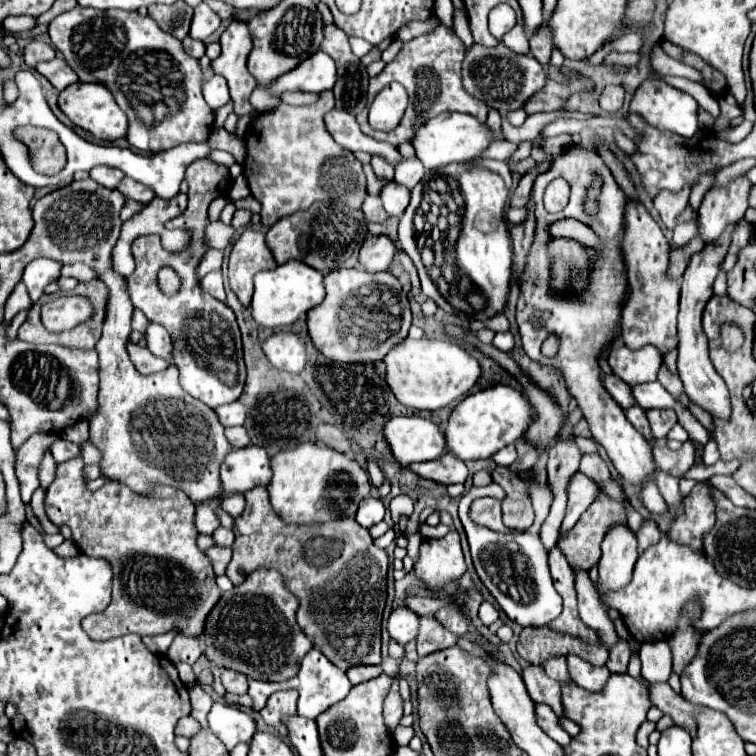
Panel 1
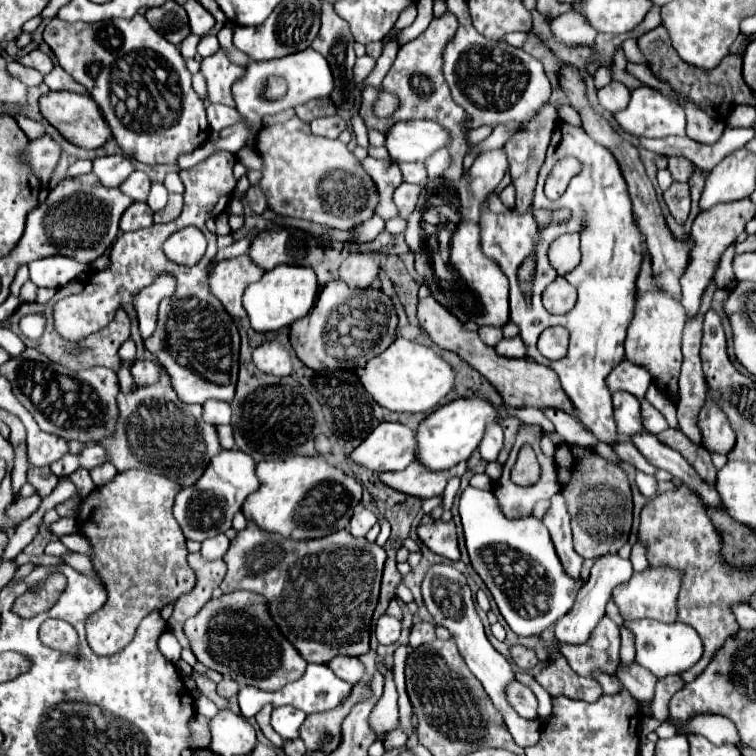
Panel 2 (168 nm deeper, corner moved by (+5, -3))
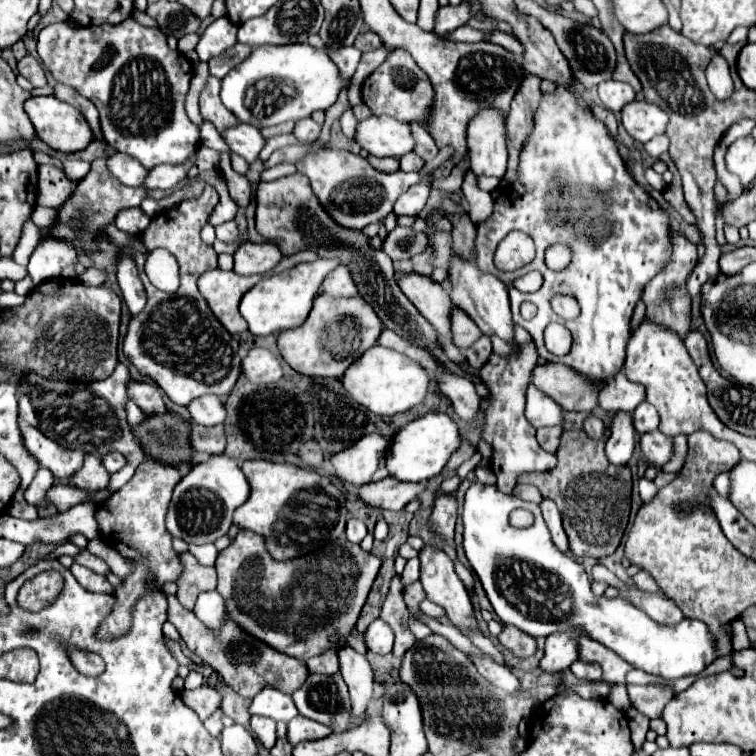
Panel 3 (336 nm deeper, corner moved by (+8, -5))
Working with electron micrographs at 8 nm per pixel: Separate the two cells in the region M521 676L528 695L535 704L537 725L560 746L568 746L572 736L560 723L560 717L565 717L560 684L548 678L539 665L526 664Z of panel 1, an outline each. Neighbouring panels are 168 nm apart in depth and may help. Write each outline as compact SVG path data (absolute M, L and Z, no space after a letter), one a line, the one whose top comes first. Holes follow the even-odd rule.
M526 664L522 670L522 681L532 702L547 705L559 717L565 717L562 705L560 684L548 678L539 665Z
M536 703L534 709L536 711L537 725L540 726L541 730L548 734L552 740L558 742L560 746L568 746L568 743L572 741L572 736L561 726L560 717L554 713L552 708Z

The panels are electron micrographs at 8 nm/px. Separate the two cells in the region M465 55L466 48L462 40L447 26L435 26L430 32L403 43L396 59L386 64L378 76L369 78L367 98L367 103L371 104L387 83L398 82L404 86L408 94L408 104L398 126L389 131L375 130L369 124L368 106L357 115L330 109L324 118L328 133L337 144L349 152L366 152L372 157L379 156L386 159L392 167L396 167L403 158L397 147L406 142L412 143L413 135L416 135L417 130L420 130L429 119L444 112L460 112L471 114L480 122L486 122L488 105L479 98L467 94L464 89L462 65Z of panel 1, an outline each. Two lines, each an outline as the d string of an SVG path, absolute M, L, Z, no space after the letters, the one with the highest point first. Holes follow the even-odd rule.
M435 26L430 32L417 36L403 43L394 61L386 64L382 72L374 78L369 78L367 103L371 104L374 97L381 92L387 83L398 82L404 86L408 94L408 104L400 123L389 131L375 130L369 124L369 107L355 115L360 131L370 138L400 146L406 142L412 143L413 135L420 130L429 119L444 112L460 112L471 114L480 122L486 122L488 105L479 98L467 94L462 80L462 65L466 48L460 37L447 26Z
M330 109L324 123L330 136L349 152L366 152L370 156L386 159L392 167L398 166L403 156L397 146L370 138L360 131L355 115L337 109Z

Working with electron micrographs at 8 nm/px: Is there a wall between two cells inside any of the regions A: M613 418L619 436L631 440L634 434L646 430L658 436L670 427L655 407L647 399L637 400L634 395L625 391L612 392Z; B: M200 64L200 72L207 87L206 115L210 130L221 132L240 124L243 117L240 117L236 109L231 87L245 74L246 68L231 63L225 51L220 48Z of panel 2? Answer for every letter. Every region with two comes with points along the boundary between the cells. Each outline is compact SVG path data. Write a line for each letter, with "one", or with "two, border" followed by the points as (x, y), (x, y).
A: two, border (640, 400), (639, 411), (644, 429)
B: two, border (207, 103), (227, 104), (235, 108)

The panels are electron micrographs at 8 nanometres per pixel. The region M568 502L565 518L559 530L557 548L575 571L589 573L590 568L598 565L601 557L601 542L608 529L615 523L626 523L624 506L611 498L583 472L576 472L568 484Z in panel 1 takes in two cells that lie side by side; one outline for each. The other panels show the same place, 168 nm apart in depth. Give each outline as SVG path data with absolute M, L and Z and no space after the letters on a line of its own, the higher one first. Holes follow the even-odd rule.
M576 472L570 478L567 493L567 509L565 510L565 518L559 530L560 536L574 527L580 515L591 506L591 502L596 500L597 495L600 493L600 488L583 472Z
M600 488L600 493L597 495L596 500L591 502L591 506L580 515L574 527L559 537L557 548L562 551L571 568L575 571L589 573L590 568L596 566L596 564L598 565L601 557L601 542L608 533L608 529L615 523L626 523L626 518L624 506L617 500L609 498Z

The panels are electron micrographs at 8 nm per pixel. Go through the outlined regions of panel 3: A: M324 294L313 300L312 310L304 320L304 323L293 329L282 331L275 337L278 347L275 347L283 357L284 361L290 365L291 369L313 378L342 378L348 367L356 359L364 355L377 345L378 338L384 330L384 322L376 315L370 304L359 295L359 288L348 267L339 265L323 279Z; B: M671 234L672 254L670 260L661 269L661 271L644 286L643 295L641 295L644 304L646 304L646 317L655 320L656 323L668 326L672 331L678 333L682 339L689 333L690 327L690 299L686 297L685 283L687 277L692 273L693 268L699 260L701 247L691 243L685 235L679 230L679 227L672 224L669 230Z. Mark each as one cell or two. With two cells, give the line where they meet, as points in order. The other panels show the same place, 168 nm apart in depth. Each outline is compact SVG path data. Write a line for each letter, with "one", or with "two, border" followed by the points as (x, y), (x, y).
A: two, border (324, 294), (330, 294), (334, 297), (351, 297), (358, 294)
B: one

